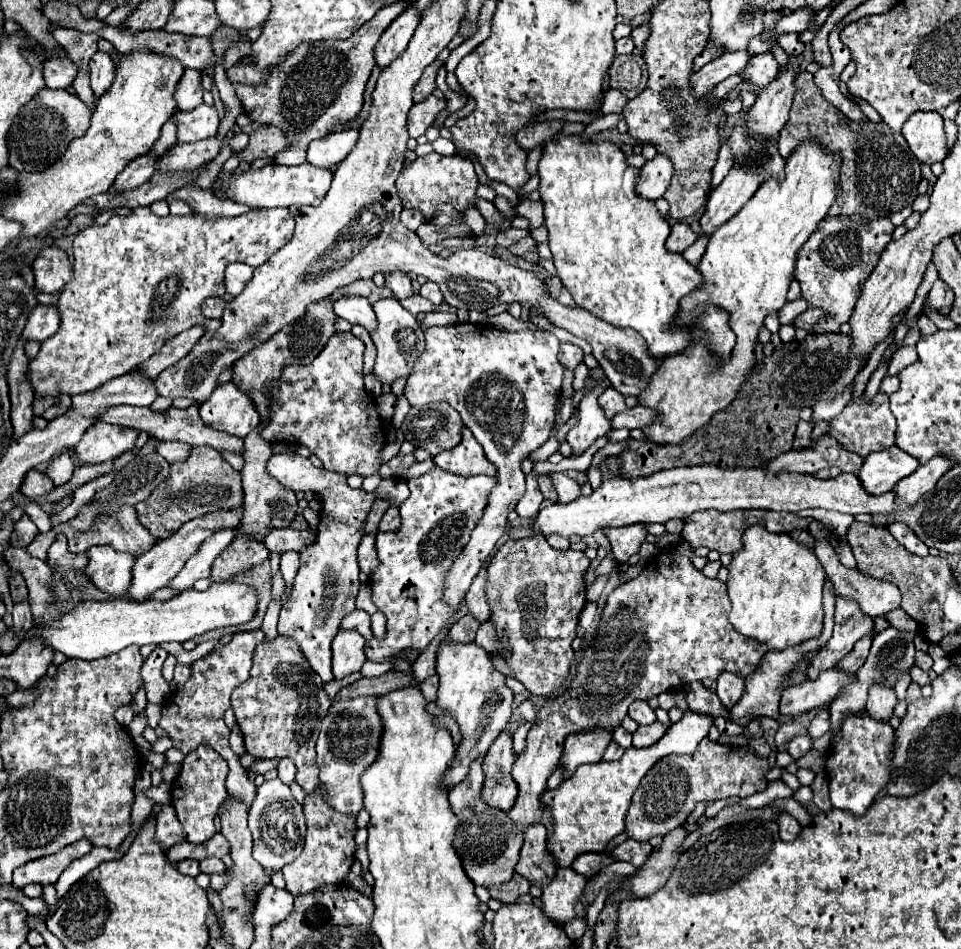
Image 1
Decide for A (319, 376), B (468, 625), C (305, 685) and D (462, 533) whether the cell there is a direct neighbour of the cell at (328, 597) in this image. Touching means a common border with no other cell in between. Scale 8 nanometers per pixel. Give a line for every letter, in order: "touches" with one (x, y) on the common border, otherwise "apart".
A: touches (334, 471)
B: apart
C: touches (304, 656)
D: touches (408, 495)

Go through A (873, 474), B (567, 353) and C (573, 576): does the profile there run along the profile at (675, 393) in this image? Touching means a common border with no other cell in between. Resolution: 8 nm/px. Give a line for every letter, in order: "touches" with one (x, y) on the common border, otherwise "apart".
A: apart
B: apart
C: apart

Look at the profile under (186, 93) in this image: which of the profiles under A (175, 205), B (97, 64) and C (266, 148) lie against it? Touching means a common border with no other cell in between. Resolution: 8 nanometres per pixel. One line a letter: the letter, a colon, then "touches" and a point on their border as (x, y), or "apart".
A: apart
B: apart
C: apart

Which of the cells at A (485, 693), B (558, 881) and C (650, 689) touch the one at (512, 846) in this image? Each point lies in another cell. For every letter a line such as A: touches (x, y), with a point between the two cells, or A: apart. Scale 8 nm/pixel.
A: touches (466, 775)
B: apart
C: touches (513, 823)

